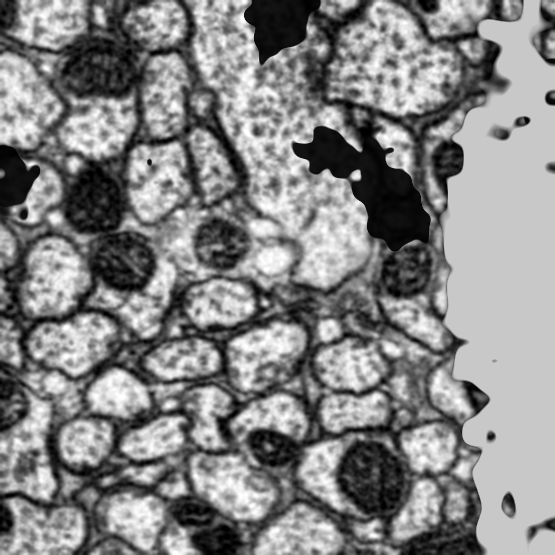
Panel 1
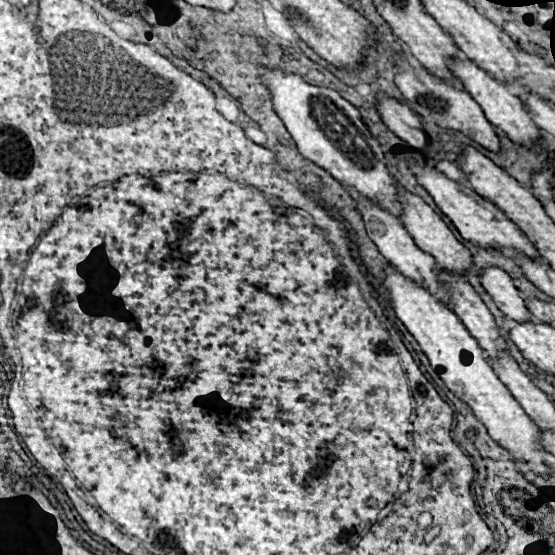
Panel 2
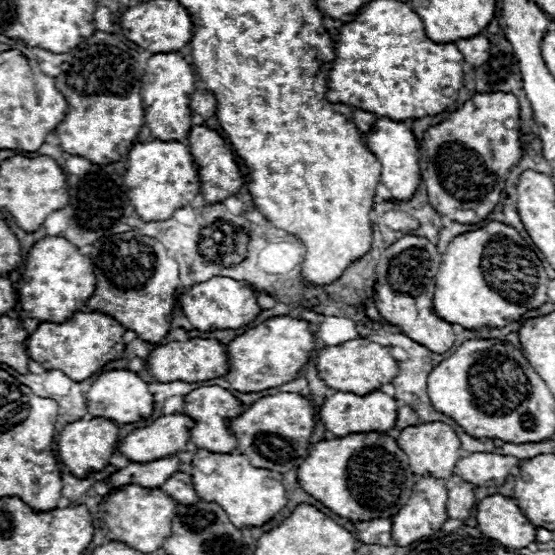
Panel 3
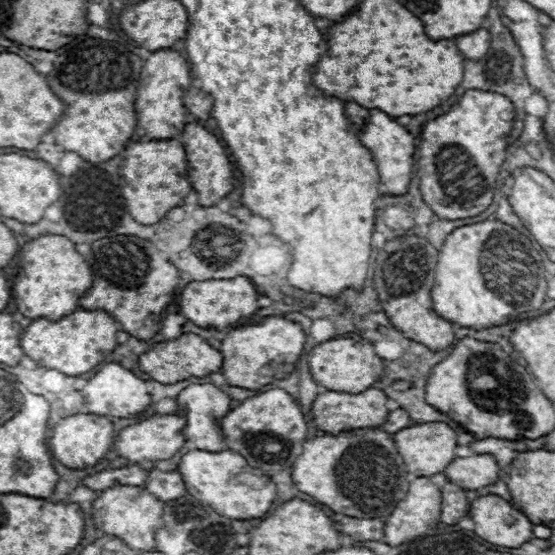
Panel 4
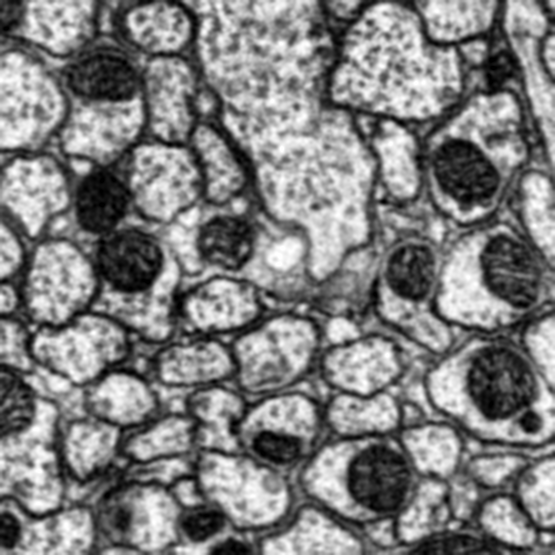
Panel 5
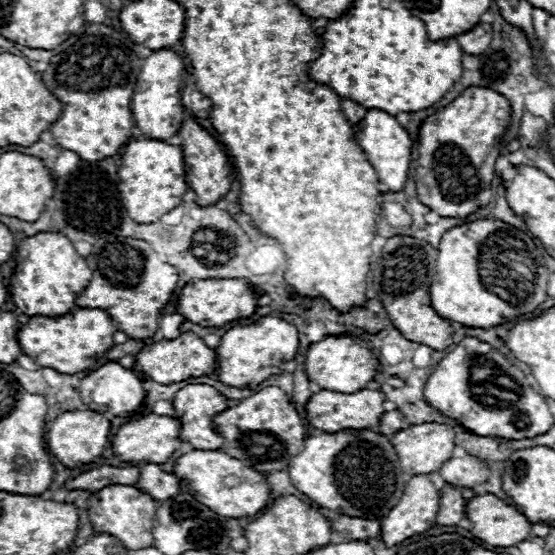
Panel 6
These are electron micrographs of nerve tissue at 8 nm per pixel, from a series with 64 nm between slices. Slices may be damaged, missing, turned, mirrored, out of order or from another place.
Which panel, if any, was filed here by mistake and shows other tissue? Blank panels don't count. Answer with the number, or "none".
2

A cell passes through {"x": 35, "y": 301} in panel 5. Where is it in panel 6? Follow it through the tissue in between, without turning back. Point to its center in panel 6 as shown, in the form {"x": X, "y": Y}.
{"x": 49, "y": 274}

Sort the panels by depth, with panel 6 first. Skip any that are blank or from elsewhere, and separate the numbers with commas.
6, 4, 1, 3, 5

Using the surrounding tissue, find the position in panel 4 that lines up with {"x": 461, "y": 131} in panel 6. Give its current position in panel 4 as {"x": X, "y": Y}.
{"x": 461, "y": 131}

